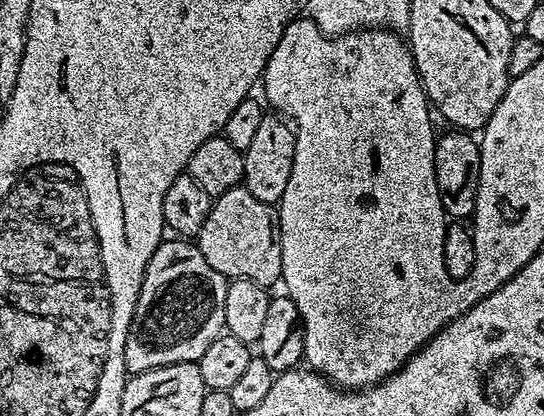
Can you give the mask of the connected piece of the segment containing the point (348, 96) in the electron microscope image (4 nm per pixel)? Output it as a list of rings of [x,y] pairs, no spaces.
[[[298,18],[290,20],[283,38],[279,38],[279,46],[275,46],[275,54],[271,54],[265,67],[264,84],[264,99],[267,104],[269,99],[268,107],[291,122],[295,129],[295,158],[291,162],[291,178],[287,178],[287,190],[283,190],[283,198],[279,201],[281,280],[285,284],[284,291],[295,302],[301,315],[301,325],[305,331],[304,363],[318,376],[325,377],[330,384],[335,384],[342,390],[371,388],[397,372],[402,362],[408,360],[425,341],[457,319],[467,308],[467,300],[458,281],[449,277],[447,266],[443,262],[447,217],[439,186],[435,182],[437,141],[435,131],[433,132],[434,117],[431,115],[429,99],[425,96],[425,88],[421,85],[421,75],[417,72],[408,43],[392,30],[371,28],[348,32],[346,36],[331,37],[324,36],[313,20]]]

